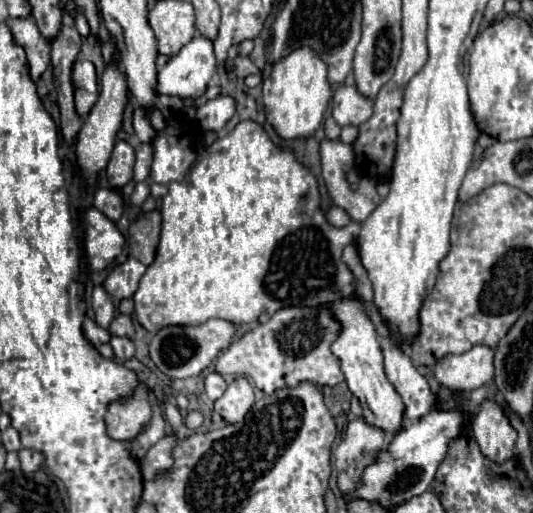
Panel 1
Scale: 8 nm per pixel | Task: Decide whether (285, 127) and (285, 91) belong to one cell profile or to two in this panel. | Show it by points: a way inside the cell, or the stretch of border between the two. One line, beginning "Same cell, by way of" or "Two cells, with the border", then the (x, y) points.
Same cell, by way of (290, 126)

